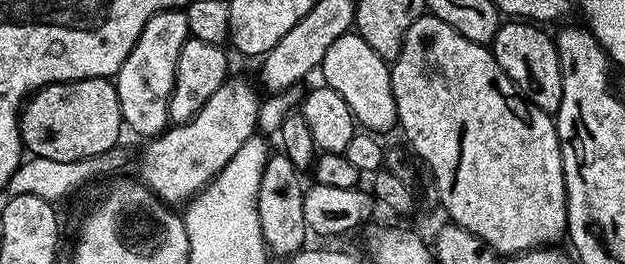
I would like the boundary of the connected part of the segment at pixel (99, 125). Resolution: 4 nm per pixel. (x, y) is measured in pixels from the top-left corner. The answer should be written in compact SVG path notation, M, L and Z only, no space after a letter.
M108 77L70 80L60 84L47 84L37 92L32 92L19 113L19 136L23 139L23 147L31 156L53 158L53 162L77 162L85 158L93 158L99 154L99 148L109 150L120 143L119 131L125 125L121 114L121 102L117 98L114 83Z

